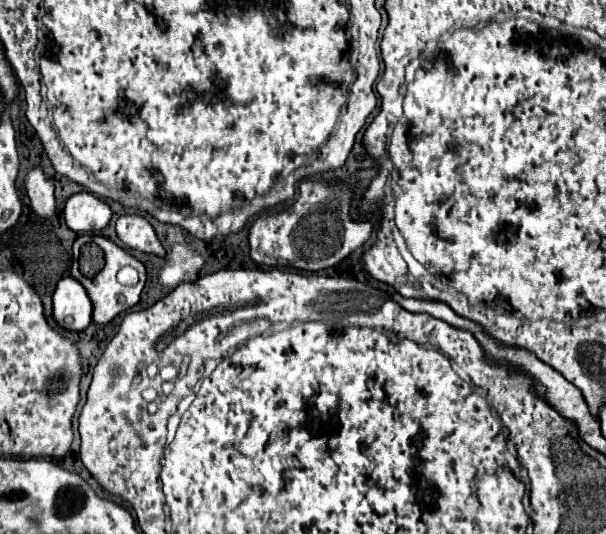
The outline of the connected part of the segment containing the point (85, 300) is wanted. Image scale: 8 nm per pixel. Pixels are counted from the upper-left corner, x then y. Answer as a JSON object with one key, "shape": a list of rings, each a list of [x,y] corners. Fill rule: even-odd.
{"shape":[[[71,276],[59,280],[53,292],[53,318],[71,332],[83,332],[91,324],[91,300]]]}

